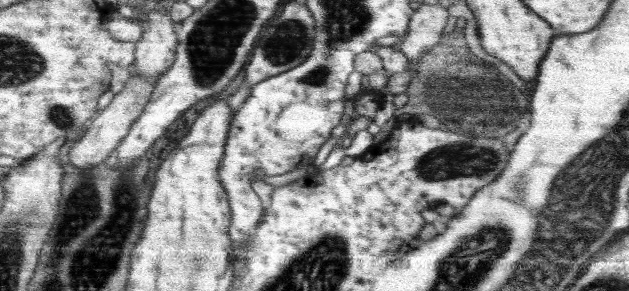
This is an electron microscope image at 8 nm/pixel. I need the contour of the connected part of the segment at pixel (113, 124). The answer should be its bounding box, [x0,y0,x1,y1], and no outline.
[68,70,153,171]

